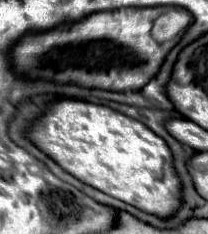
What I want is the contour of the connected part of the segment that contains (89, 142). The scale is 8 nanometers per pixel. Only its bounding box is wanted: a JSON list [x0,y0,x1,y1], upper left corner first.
[29,100,183,218]

